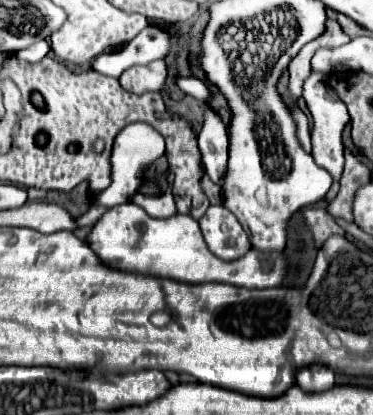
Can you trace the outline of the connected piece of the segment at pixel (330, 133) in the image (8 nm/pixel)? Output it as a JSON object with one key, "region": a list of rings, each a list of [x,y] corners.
{"region":[[[311,72],[311,76],[305,80],[305,84],[303,84],[303,100],[307,102],[307,108],[309,108],[311,116],[313,116],[313,128],[311,128],[313,152],[311,154],[315,158],[315,164],[325,168],[333,176],[333,186],[331,186],[331,190],[327,194],[327,200],[333,200],[337,190],[339,190],[339,178],[341,178],[343,166],[345,166],[341,134],[343,134],[345,124],[349,122],[349,112],[347,112],[347,106],[341,102],[341,98],[325,82],[325,76],[321,72]]]}

